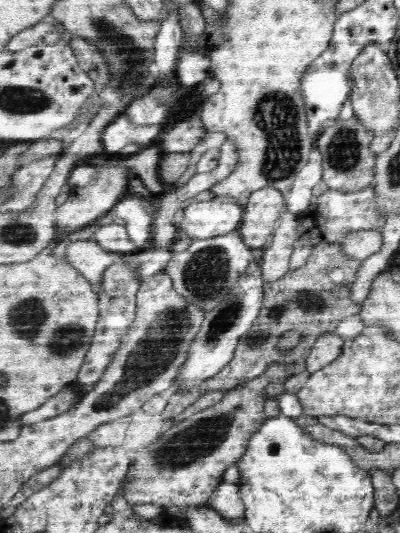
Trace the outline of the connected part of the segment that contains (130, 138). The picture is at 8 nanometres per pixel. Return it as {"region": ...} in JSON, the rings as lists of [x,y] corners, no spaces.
{"region":[[[122,112],[110,125],[106,126],[102,134],[104,152],[119,157],[119,152],[128,143],[146,145],[159,138],[161,133],[171,126],[171,123],[158,123],[156,125],[134,125],[127,114]]]}

